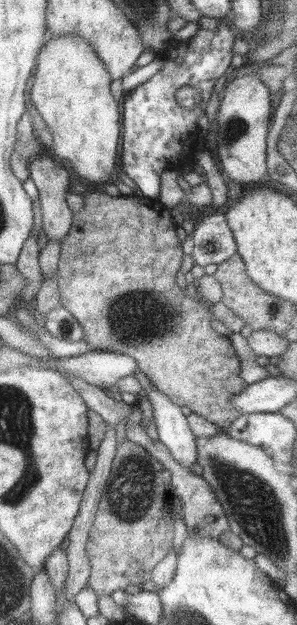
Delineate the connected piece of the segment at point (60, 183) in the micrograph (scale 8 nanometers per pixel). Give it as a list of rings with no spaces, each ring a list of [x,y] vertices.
[[[38,156],[28,163],[31,178],[39,190],[43,230],[48,241],[60,241],[73,223],[73,212],[66,202],[70,191],[70,170],[48,156]]]

